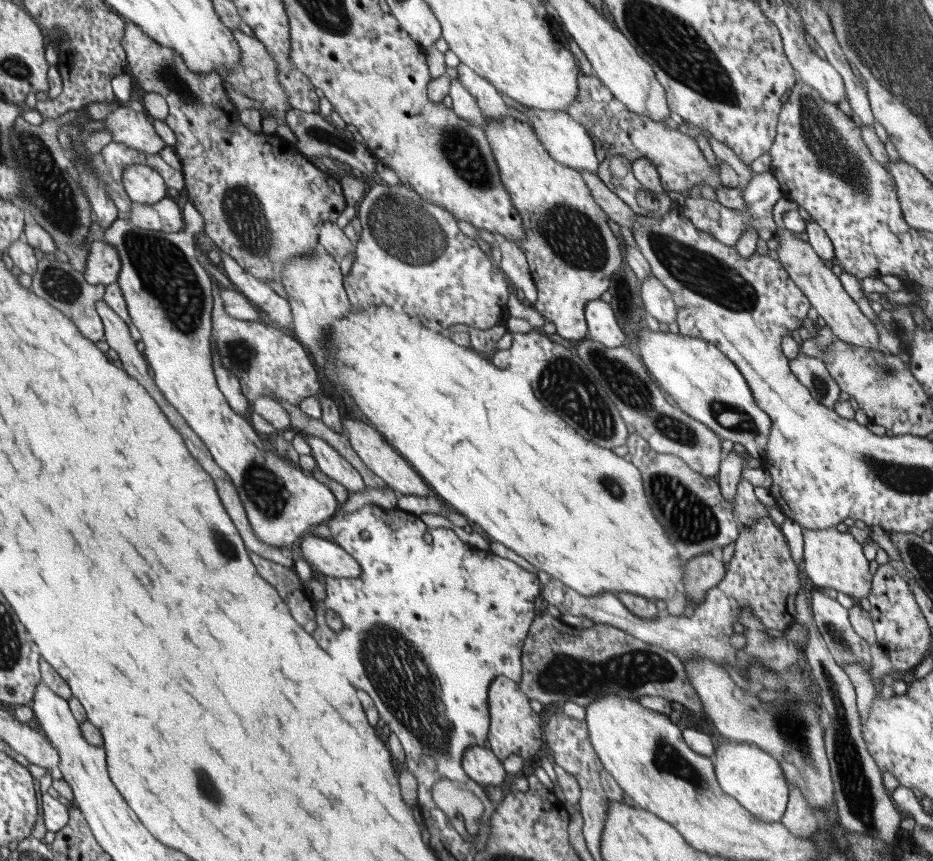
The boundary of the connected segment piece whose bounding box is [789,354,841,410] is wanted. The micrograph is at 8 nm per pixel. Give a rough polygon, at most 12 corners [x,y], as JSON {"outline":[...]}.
{"outline":[[789,358],[812,398],[834,410],[841,390],[822,358]]}

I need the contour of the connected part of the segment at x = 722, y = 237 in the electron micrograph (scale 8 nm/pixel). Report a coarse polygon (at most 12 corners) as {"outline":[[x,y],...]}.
{"outline":[[770,171],[754,172],[741,192],[745,208],[687,196],[684,216],[734,247],[756,229],[776,238],[773,213],[785,203]]}

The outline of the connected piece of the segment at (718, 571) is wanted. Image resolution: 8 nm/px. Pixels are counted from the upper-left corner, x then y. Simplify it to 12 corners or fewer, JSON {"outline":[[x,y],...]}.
{"outline":[[717,553],[686,561],[684,590],[695,602],[723,581]]}

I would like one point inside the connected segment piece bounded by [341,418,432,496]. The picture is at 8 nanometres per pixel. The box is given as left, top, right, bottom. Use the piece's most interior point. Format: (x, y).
(377, 453)

